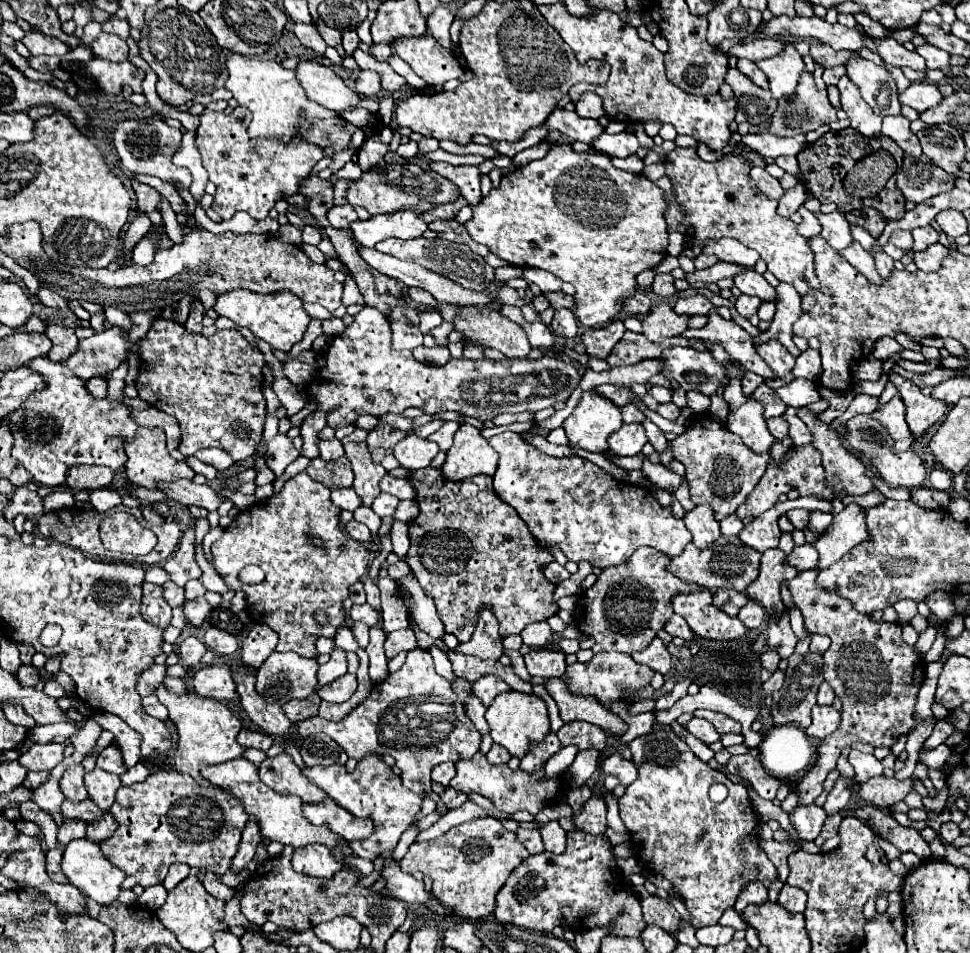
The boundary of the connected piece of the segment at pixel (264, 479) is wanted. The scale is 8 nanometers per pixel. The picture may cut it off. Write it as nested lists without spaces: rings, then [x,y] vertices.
[[[258,455],[258,457],[256,457],[256,461],[254,461],[254,469],[256,469],[256,479],[254,479],[254,483],[256,483],[256,485],[272,483],[274,473],[272,473],[272,469],[268,469],[268,467],[266,467],[264,455]]]

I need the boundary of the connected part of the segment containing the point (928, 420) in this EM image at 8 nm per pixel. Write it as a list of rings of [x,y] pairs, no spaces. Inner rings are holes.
[[[890,373],[890,383],[896,385],[902,401],[906,403],[906,421],[914,437],[920,437],[928,427],[938,423],[946,413],[948,405],[944,401],[936,401],[934,397],[922,395],[920,387],[898,373]]]

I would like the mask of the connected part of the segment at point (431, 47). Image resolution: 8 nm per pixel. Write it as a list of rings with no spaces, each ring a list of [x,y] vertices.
[[[432,35],[406,37],[394,41],[394,51],[428,85],[442,85],[448,79],[460,79],[464,69],[450,49],[444,49]]]

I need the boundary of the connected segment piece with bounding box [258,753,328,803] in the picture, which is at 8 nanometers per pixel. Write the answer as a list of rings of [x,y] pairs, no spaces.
[[[280,753],[274,759],[266,759],[260,765],[258,773],[270,789],[276,789],[276,793],[298,795],[304,803],[318,803],[328,797],[320,787],[316,787],[300,773],[298,765],[286,753]]]

